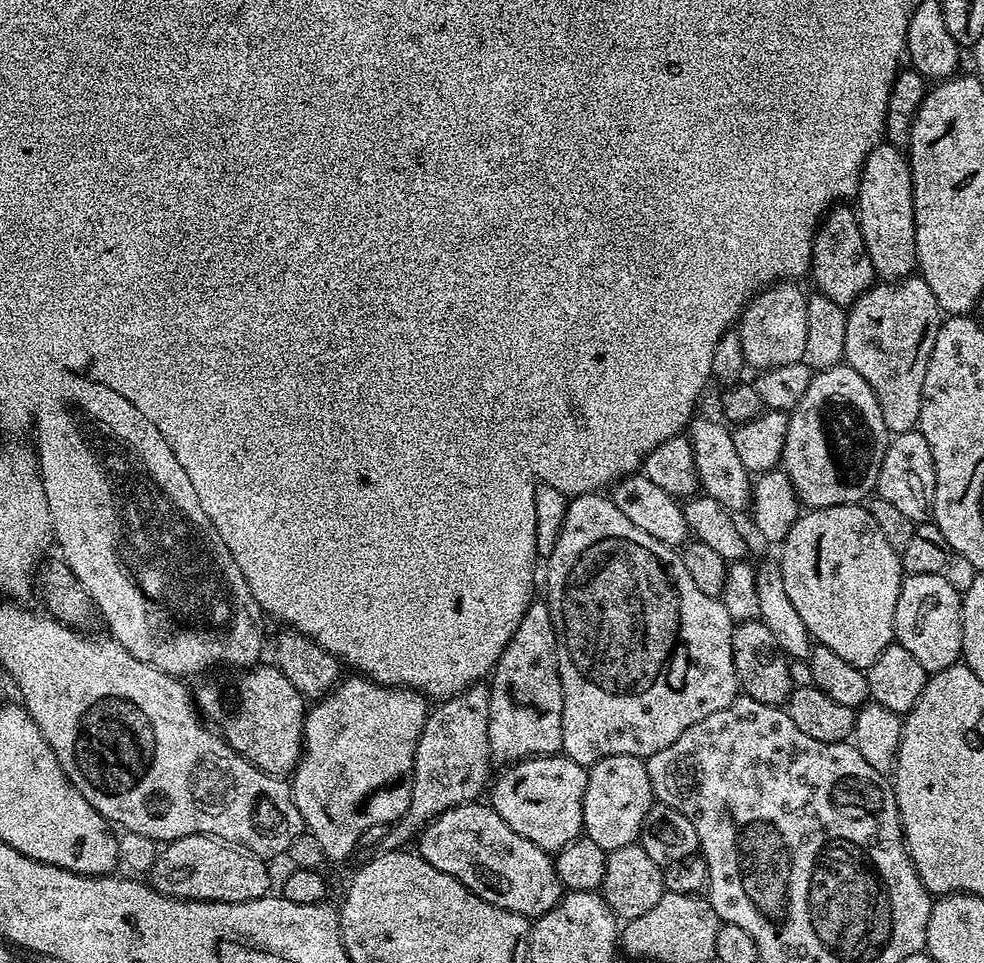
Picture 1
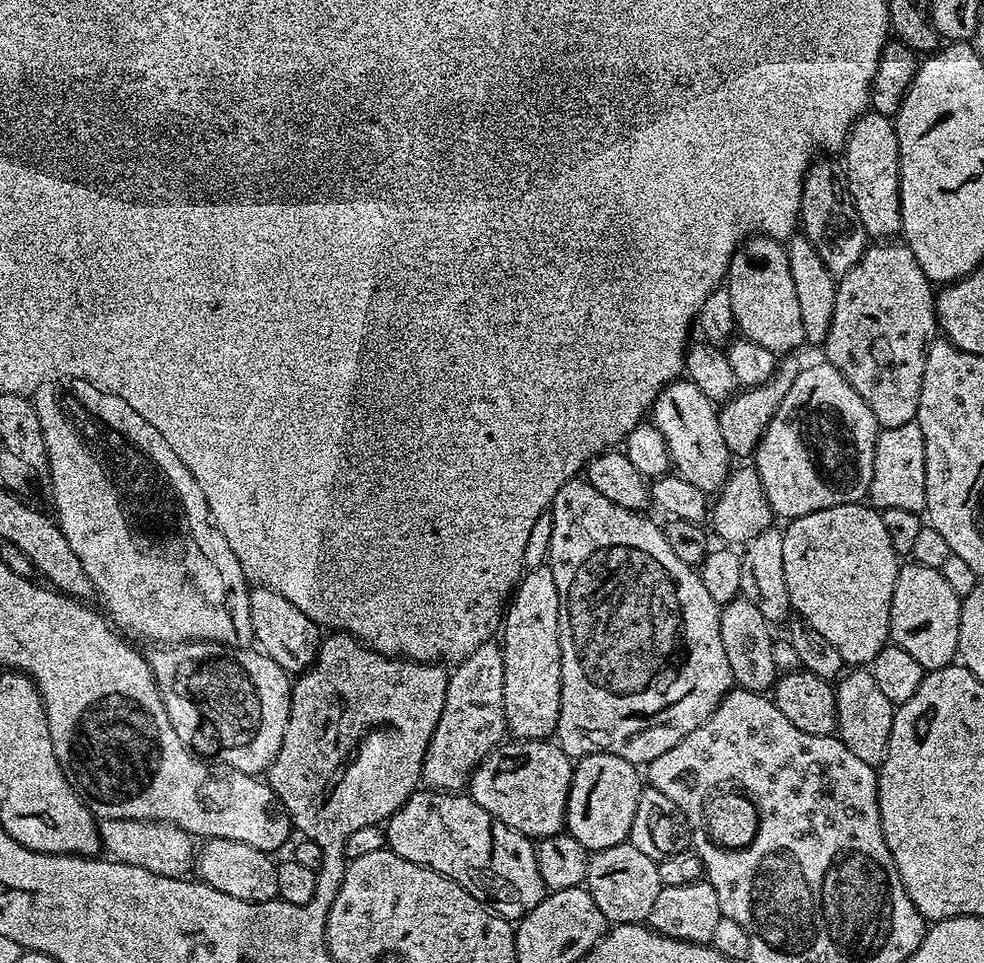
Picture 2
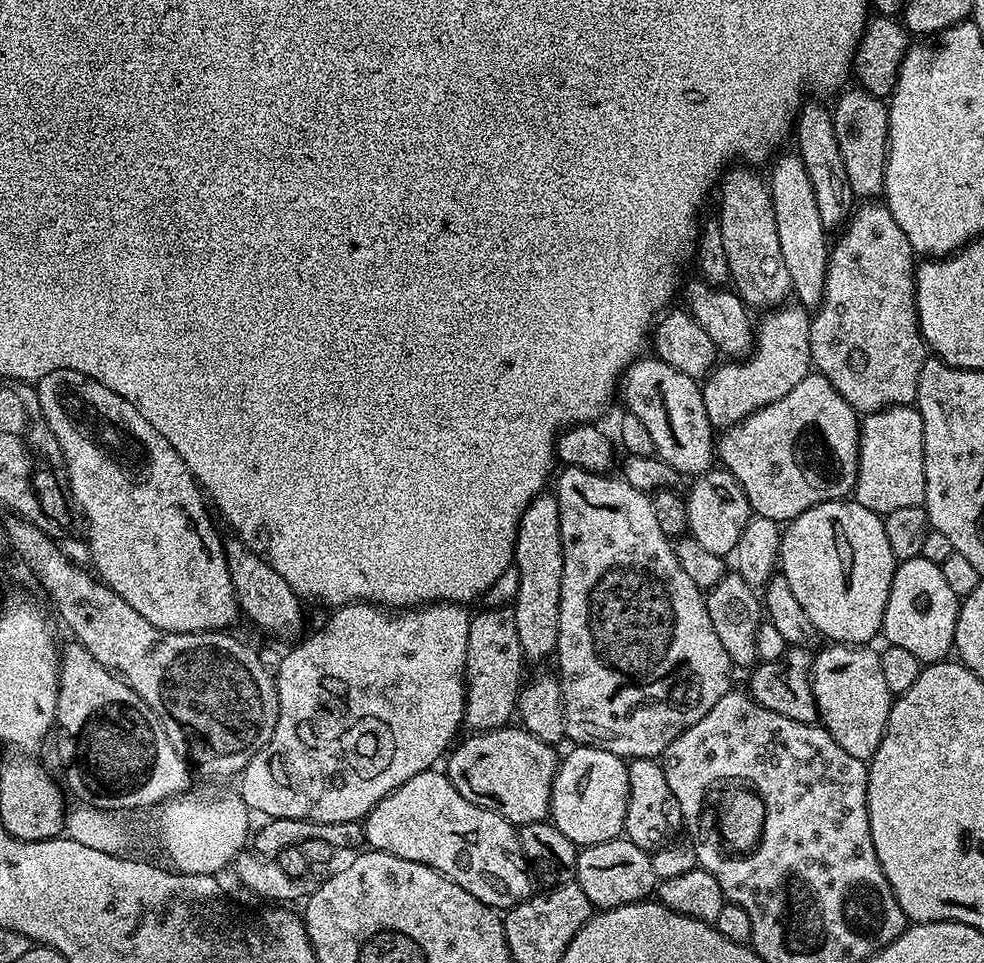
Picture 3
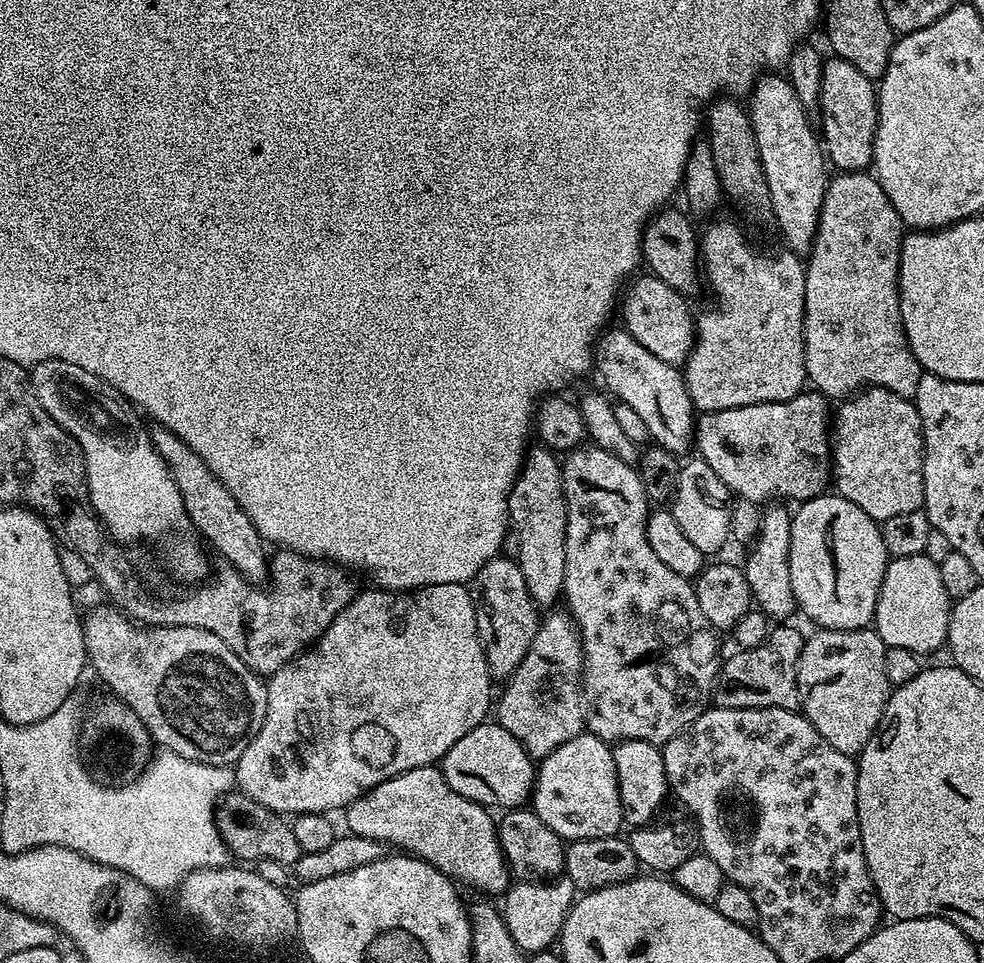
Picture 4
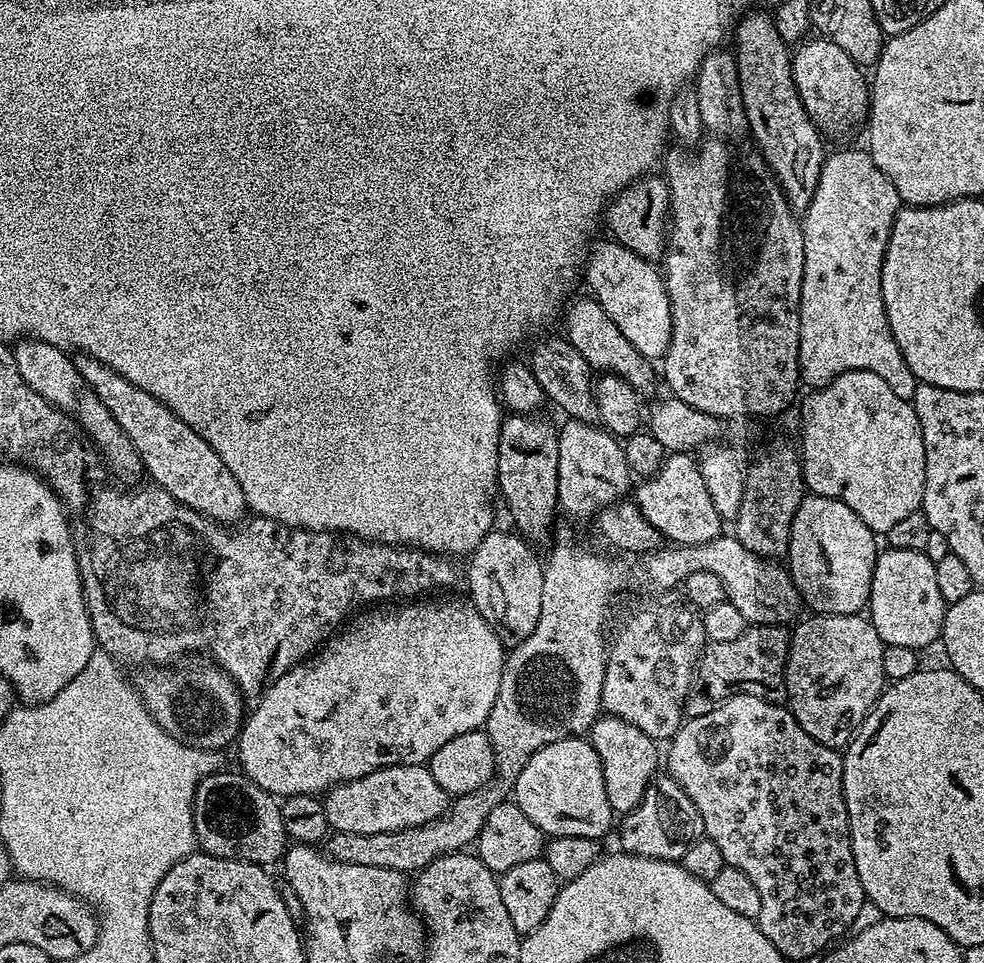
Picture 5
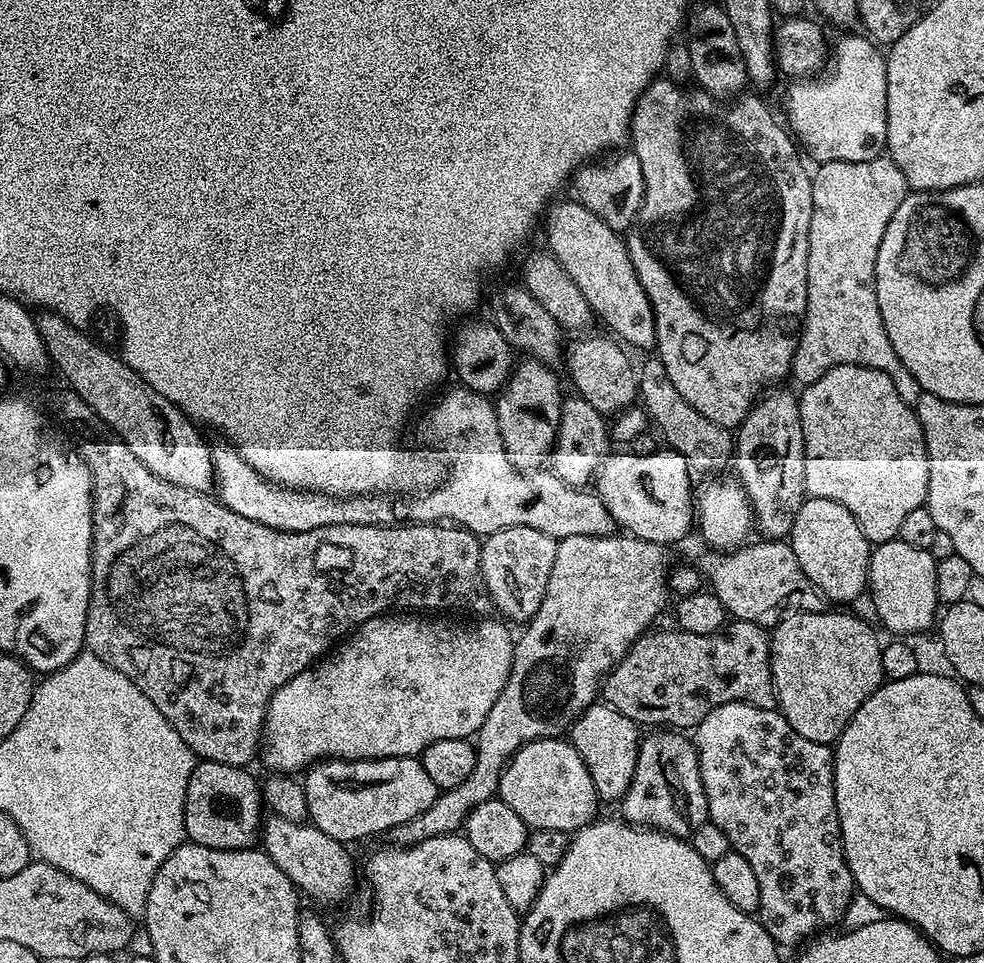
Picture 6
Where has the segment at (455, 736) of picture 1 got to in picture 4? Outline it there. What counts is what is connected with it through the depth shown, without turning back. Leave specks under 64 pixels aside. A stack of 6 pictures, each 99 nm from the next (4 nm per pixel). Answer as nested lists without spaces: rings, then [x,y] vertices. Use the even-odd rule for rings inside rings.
[[[507,555],[496,556],[470,582],[472,601],[476,607],[478,634],[486,654],[489,673],[493,677],[507,678],[526,658],[530,650],[530,642],[534,642],[534,634],[538,627],[538,605],[530,598],[530,590],[526,590],[526,578],[522,578],[522,570],[515,559]]]

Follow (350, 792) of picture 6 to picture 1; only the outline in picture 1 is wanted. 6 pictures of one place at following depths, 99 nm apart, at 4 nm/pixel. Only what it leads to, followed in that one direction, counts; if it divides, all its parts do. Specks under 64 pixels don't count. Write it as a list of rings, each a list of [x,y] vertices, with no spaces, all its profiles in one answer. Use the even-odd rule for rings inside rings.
[[[484,802],[463,804],[443,812],[424,827],[418,837],[418,854],[434,870],[450,874],[478,898],[502,910],[517,912],[529,918],[546,914],[560,901],[562,885],[553,857],[534,842],[522,838],[495,810]]]

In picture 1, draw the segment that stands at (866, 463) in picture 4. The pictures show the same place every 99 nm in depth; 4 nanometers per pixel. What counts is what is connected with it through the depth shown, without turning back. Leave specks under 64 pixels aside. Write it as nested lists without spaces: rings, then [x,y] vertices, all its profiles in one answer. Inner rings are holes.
[[[918,430],[895,433],[888,441],[888,449],[882,458],[882,470],[878,474],[876,492],[886,502],[891,502],[906,518],[924,522],[932,515],[934,490],[936,489],[936,471],[934,458],[926,438]]]

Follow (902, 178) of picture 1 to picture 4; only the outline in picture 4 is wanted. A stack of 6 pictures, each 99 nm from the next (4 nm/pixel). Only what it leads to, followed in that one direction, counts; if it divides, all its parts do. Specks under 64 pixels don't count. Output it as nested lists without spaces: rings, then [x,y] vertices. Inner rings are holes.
[[[839,58],[825,59],[818,117],[824,123],[822,147],[827,163],[833,169],[862,172],[871,165],[879,113],[878,88],[873,80],[850,66],[850,62]]]

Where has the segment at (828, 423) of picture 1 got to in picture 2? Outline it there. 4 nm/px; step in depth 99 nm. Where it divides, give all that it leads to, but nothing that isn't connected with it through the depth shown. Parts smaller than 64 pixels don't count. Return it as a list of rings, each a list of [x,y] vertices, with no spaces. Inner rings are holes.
[[[821,362],[809,368],[808,365],[801,367],[798,378],[794,378],[790,390],[786,390],[754,453],[754,467],[758,478],[762,478],[773,513],[779,519],[781,516],[784,522],[791,522],[818,510],[861,503],[867,497],[874,478],[874,450],[881,431],[880,423],[874,418],[874,410],[862,402],[862,394],[846,382],[835,366]]]

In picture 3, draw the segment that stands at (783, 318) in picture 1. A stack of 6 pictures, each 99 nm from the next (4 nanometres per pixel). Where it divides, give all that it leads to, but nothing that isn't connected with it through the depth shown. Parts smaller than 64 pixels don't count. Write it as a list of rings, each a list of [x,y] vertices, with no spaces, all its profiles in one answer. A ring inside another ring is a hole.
[[[740,164],[721,177],[718,186],[720,212],[716,219],[722,232],[733,291],[747,307],[770,310],[789,299],[792,283],[779,247],[771,189],[755,172]]]

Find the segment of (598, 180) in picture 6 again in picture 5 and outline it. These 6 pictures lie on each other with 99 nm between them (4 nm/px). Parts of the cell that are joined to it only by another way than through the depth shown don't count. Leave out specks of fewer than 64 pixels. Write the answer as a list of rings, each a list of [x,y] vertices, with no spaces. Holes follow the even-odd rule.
[[[649,174],[641,176],[630,186],[623,188],[613,196],[604,210],[603,223],[608,223],[611,239],[626,246],[643,260],[659,261],[666,247],[666,229],[668,227],[668,184],[663,175]]]

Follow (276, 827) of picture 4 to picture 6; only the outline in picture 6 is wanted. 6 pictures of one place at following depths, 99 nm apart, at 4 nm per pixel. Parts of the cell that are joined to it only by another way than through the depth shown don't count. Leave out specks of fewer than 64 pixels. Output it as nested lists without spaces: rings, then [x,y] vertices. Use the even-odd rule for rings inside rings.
[[[200,760],[190,774],[184,799],[184,835],[198,846],[210,846],[214,850],[242,850],[253,847],[261,839],[262,821],[266,816],[266,805],[262,799],[262,788],[244,766],[230,766],[222,762]]]

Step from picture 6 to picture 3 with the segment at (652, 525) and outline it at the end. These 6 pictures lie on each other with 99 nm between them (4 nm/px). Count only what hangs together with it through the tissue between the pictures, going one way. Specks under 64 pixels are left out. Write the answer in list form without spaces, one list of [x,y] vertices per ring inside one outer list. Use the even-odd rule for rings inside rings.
[[[716,466],[707,472],[700,473],[691,481],[692,489],[686,493],[688,512],[687,531],[691,539],[698,542],[710,554],[731,557],[736,550],[736,543],[746,530],[746,522],[754,513],[742,486],[723,467]]]

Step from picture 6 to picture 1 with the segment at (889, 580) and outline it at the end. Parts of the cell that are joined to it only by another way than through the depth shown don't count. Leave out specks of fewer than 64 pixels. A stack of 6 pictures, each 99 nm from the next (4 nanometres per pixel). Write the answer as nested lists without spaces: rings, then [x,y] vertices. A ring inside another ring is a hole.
[[[941,573],[905,575],[900,581],[898,606],[894,610],[894,640],[914,656],[928,674],[941,672],[961,659],[962,596]]]

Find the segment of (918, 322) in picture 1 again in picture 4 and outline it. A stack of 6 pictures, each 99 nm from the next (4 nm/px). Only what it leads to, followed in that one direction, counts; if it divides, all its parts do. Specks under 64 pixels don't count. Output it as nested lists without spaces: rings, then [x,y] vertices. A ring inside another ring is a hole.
[[[867,171],[862,172],[840,172],[833,175],[828,182],[828,189],[822,202],[820,211],[820,221],[816,237],[812,243],[812,250],[806,257],[806,267],[804,277],[806,278],[806,298],[804,299],[804,374],[807,383],[815,391],[825,398],[831,398],[836,402],[865,389],[865,388],[885,388],[899,396],[915,397],[918,390],[918,382],[922,375],[920,364],[914,358],[914,354],[908,345],[908,339],[902,326],[902,310],[900,309],[900,251],[902,242],[906,235],[906,226],[900,220],[898,210],[886,198],[886,190],[882,190],[880,181],[875,175]]]

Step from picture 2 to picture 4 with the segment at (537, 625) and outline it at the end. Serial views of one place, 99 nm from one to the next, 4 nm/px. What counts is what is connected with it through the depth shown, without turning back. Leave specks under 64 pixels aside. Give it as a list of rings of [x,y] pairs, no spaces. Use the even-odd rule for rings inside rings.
[[[543,446],[529,447],[524,457],[524,466],[508,495],[508,518],[514,536],[516,532],[514,559],[520,565],[522,578],[526,578],[526,590],[530,590],[530,598],[538,606],[559,601],[564,590],[566,574],[566,498],[562,464],[557,453]]]

